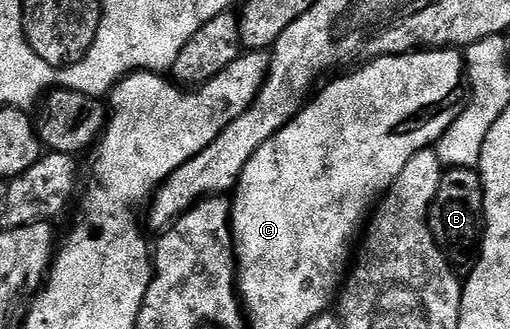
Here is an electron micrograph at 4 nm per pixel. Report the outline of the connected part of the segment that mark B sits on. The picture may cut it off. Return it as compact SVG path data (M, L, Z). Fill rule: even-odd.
M448 168L428 209L428 225L437 246L451 258L453 269L471 269L484 235L484 183L475 168Z

